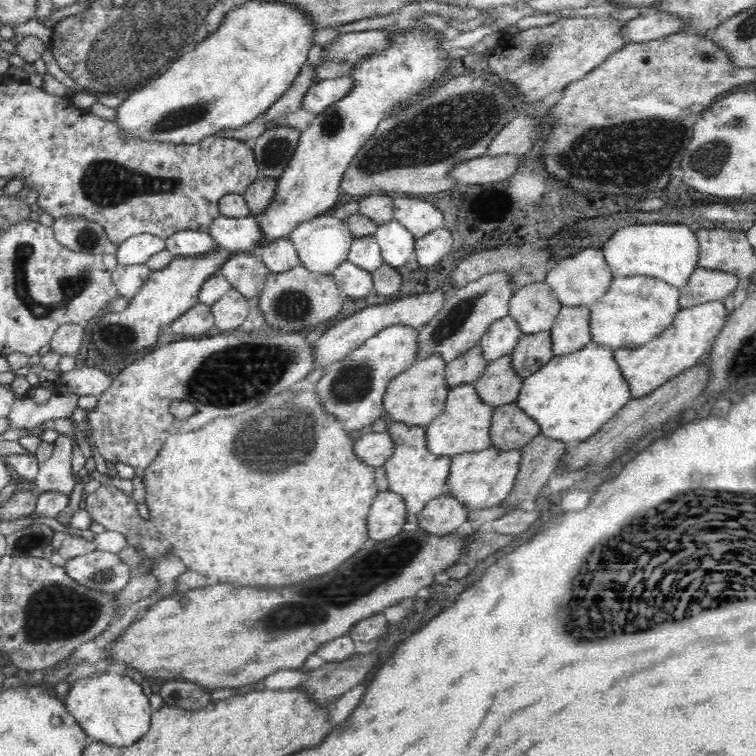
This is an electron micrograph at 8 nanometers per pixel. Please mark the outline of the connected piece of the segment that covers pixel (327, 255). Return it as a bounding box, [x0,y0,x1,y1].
[288,214,355,274]

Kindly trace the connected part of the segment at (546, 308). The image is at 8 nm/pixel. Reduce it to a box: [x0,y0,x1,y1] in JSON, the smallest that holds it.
[509,282,562,335]

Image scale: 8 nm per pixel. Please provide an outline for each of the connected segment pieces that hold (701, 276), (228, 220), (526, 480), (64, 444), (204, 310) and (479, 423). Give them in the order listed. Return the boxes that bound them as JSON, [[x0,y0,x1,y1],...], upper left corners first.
[[679,267,740,308],[208,215,262,254],[501,433,569,508],[19,432,75,496],[170,302,215,337],[425,383,496,456]]

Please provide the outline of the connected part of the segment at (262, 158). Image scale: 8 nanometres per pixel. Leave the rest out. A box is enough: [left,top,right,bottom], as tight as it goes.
[251,124,301,181]

